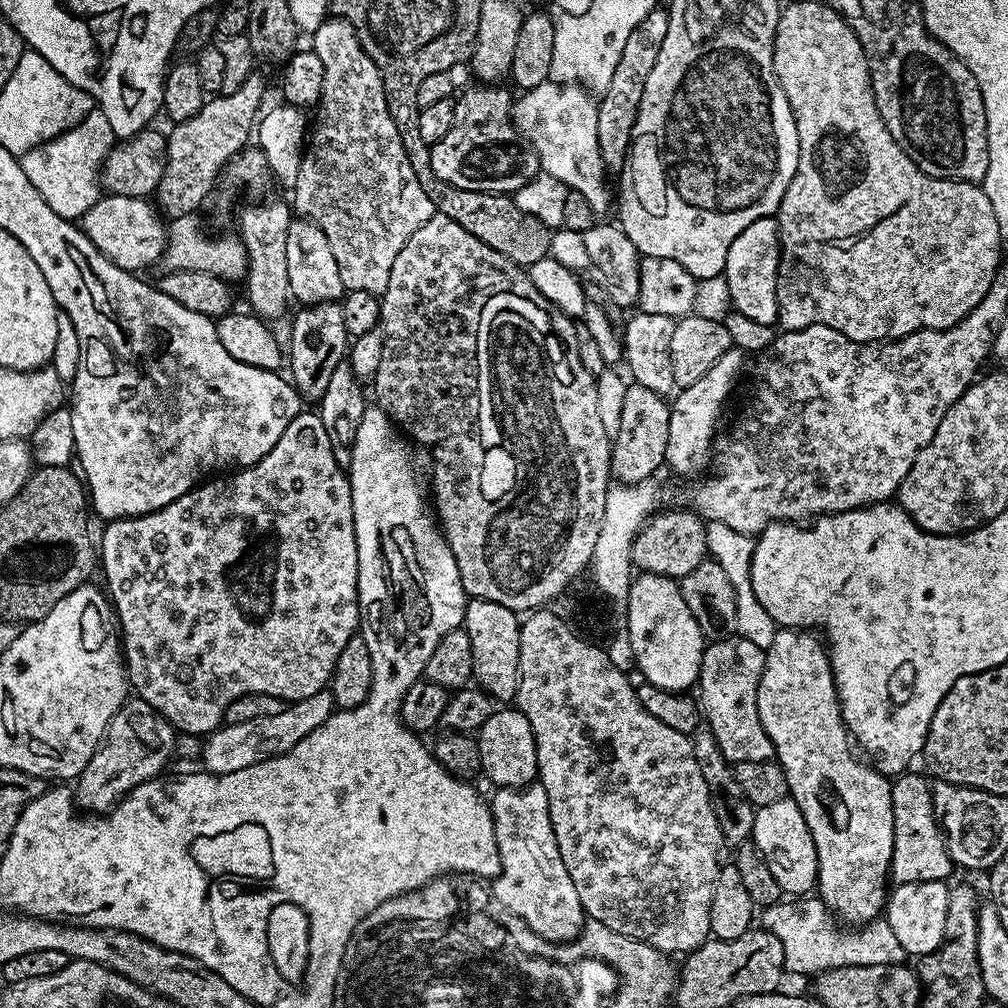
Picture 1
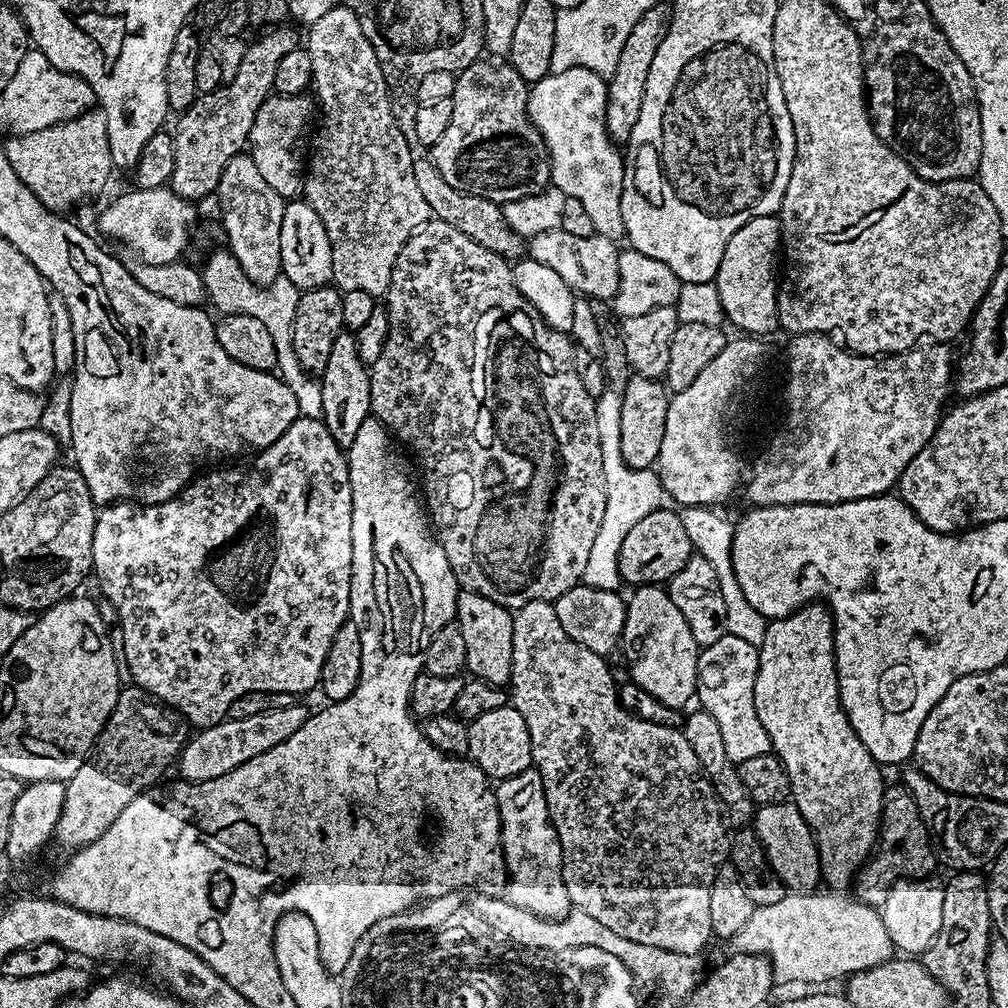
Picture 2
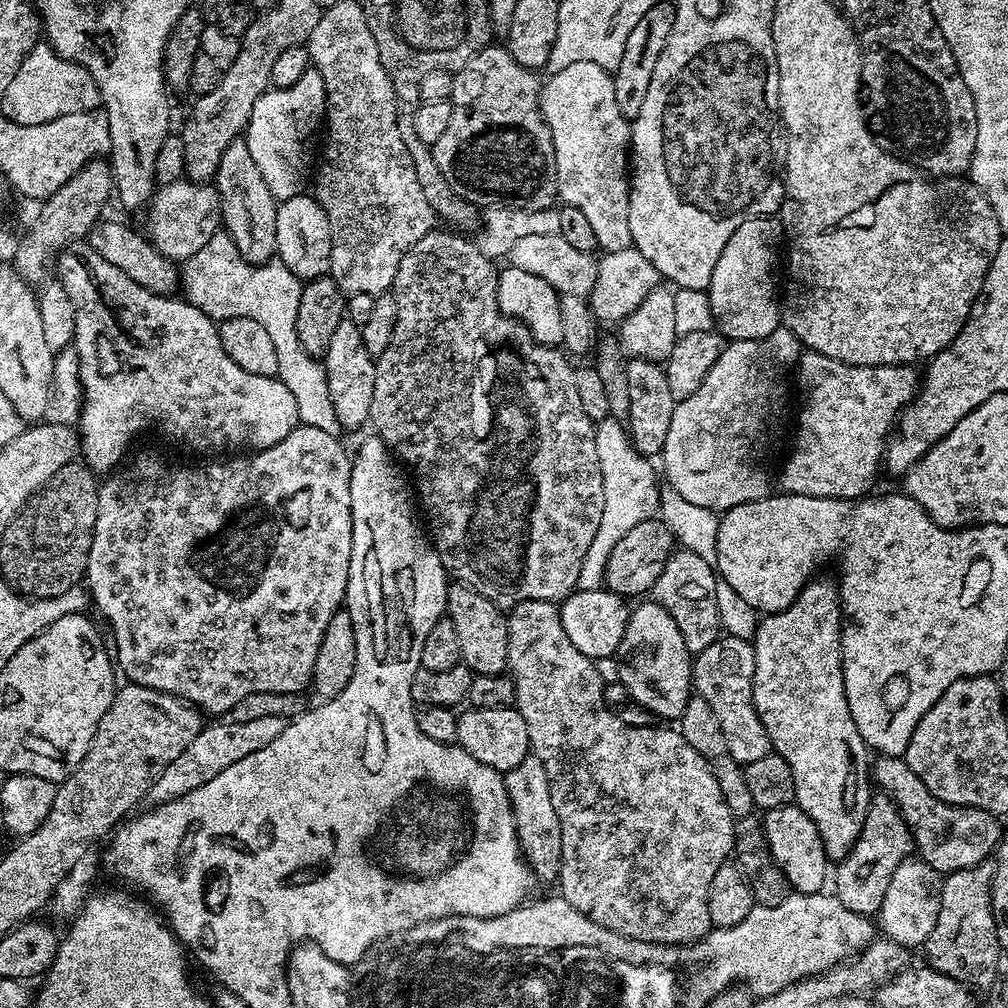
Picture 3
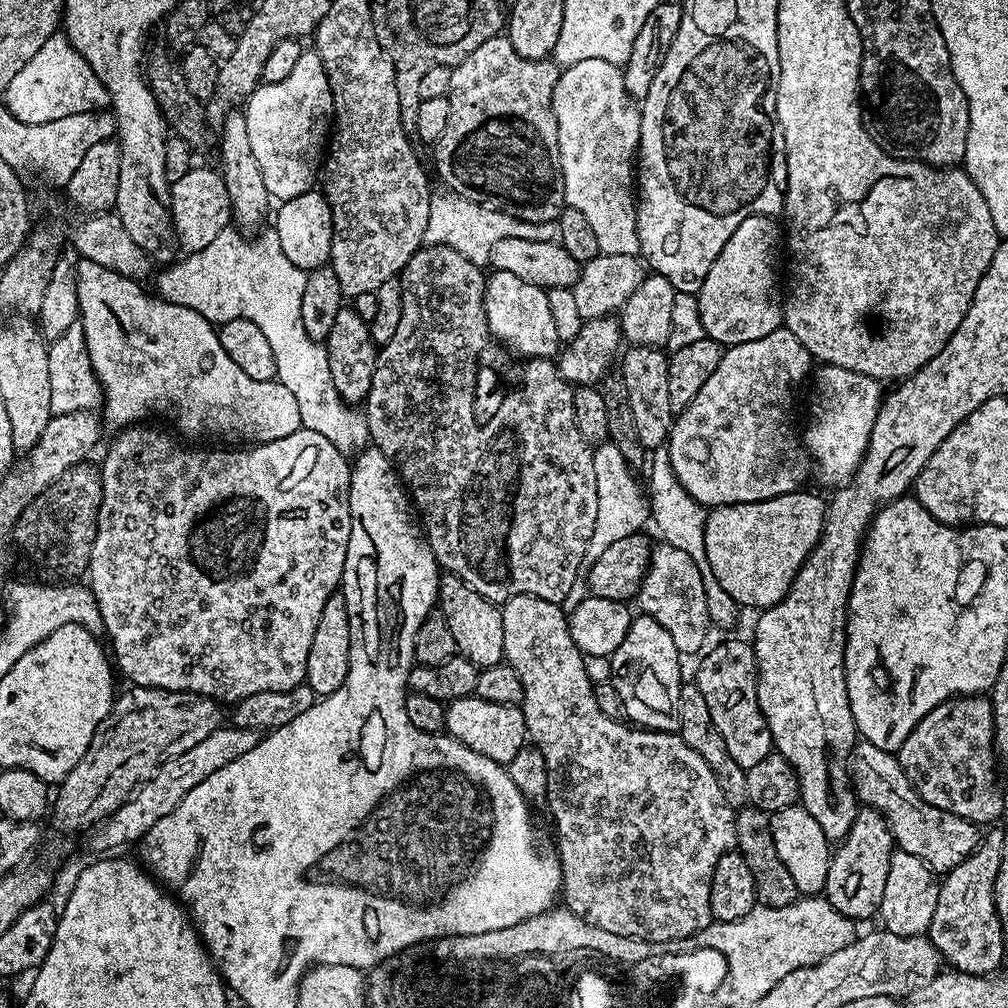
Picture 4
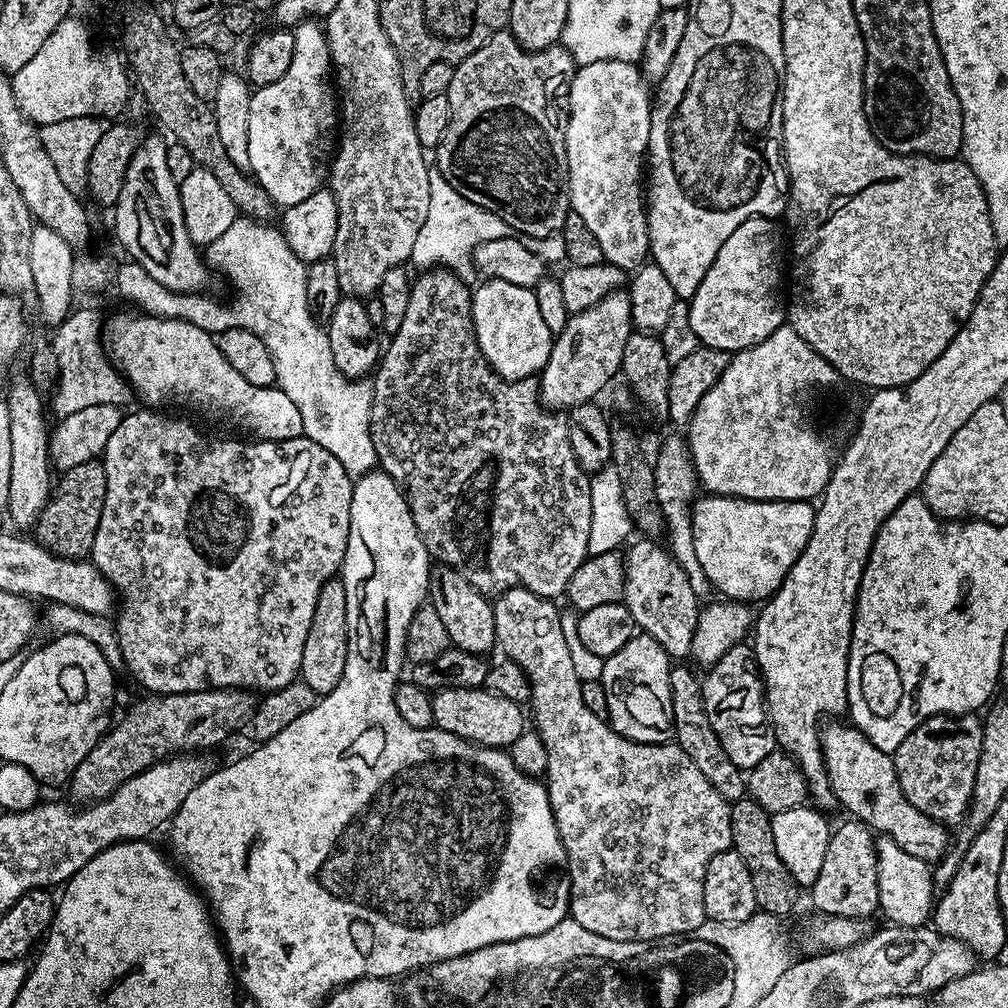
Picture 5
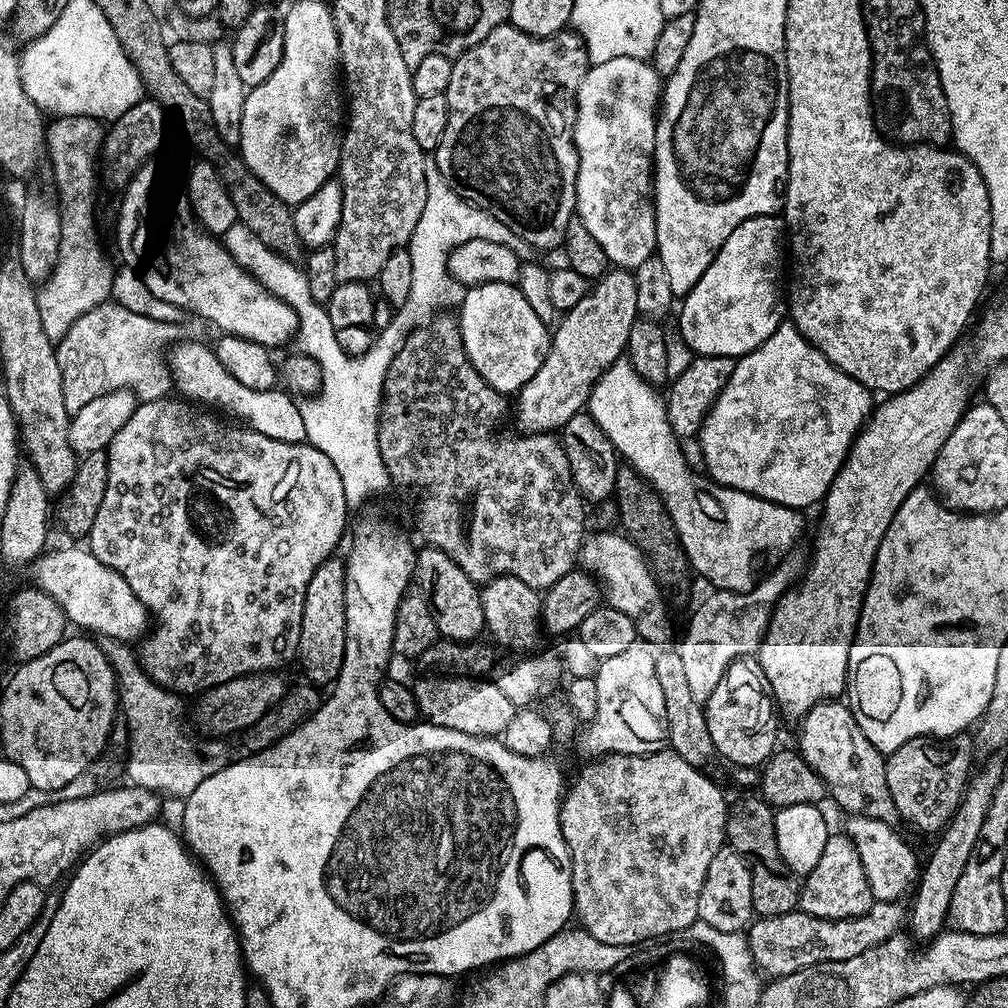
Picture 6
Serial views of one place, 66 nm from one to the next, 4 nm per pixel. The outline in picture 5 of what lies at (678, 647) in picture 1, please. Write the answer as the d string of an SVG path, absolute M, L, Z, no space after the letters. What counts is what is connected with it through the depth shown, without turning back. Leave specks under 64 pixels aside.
M647 634L633 635L632 639L626 642L626 646L622 646L622 650L605 659L601 681L608 703L606 719L612 729L628 740L637 740L643 744L667 744L673 739L669 671L668 653L656 639Z

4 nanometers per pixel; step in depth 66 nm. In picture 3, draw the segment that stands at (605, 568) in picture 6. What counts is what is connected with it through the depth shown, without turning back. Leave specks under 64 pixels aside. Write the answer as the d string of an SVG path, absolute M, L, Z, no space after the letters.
M676 550L665 562L662 574L650 591L651 599L661 604L674 618L678 630L682 630L682 638L689 653L706 650L706 646L713 644L722 635L716 597L717 583L717 573L709 560L687 550Z

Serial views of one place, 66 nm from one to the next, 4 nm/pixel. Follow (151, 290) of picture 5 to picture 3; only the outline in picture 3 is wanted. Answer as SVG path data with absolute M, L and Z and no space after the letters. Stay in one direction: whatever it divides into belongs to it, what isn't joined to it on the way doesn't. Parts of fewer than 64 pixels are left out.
M221 230L216 232L194 254L189 260L182 264L182 296L188 303L193 304L202 314L206 314L213 322L229 320L230 318L254 318L254 322L260 323L266 329L266 334L274 342L274 350L278 354L278 370L280 375L278 379L294 394L294 402L298 402L298 414L300 415L300 424L309 424L318 430L326 430L333 434L341 431L338 418L334 418L334 406L330 406L330 392L326 386L326 374L324 365L317 357L306 354L302 350L302 342L298 342L298 298L302 281L291 272L286 265L273 258L267 264L251 264L242 258L238 246L229 238L228 233Z

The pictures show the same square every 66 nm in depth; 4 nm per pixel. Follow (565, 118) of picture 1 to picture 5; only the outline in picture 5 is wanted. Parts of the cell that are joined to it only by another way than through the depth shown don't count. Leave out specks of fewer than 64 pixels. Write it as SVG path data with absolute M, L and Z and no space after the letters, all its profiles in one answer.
M603 60L579 65L567 86L567 96L568 116L566 112L563 129L571 211L576 212L578 218L582 218L582 222L586 222L586 227L594 233L594 238L598 238L598 246L602 246L607 263L625 270L635 270L650 256L646 192L642 184L640 188L640 172L642 176L646 168L654 103L649 85L636 64Z

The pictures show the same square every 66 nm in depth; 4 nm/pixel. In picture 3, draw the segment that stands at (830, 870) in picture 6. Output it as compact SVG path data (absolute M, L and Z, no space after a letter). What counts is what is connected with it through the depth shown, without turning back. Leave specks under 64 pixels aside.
M873 795L866 810L866 822L862 824L862 834L858 836L851 851L834 868L834 895L850 910L871 917L879 913L882 898L886 898L886 886L894 878L894 870L903 860L913 855L912 831L902 818L898 806L889 796Z

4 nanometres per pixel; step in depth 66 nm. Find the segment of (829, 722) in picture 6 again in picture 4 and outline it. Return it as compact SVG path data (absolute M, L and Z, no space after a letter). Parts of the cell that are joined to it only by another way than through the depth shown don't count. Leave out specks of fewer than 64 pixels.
M867 742L857 743L850 757L850 779L856 790L856 799L861 805L876 808L883 814L892 831L895 847L906 854L914 854L914 858L922 858L926 866L937 874L947 874L954 866L958 866L980 845L982 832L971 820L963 820L958 814L950 814L946 810L938 810L938 806L930 806L910 782L910 778L902 770L900 758L896 752L887 752Z

